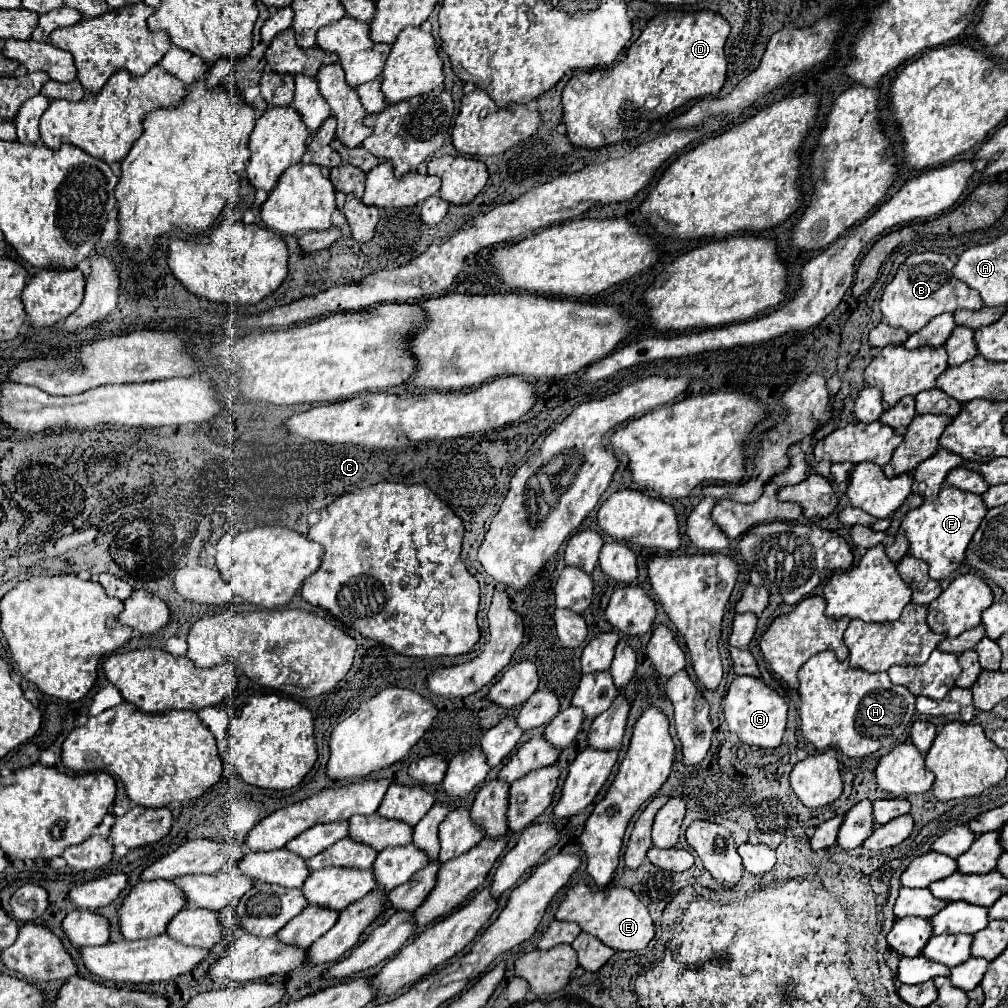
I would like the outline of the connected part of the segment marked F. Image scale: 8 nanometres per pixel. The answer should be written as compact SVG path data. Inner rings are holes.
M957 467L955 471L949 471L949 475L945 477L945 485L939 489L935 501L925 501L921 507L909 511L901 521L901 529L909 541L909 555L923 559L929 565L931 579L939 581L949 577L965 559L965 549L987 513L987 507L981 501L981 493L985 493L987 487L989 485L983 481L979 473L969 471L965 467Z

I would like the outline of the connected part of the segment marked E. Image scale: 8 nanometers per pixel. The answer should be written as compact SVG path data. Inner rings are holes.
M581 881L567 891L555 917L559 921L551 921L547 933L537 945L539 949L551 949L561 943L573 943L573 939L581 933L581 929L585 933L591 933L593 937L597 937L599 941L603 941L607 947L615 951L641 951L655 937L655 925L647 907L637 899L637 895L629 887L597 889Z

